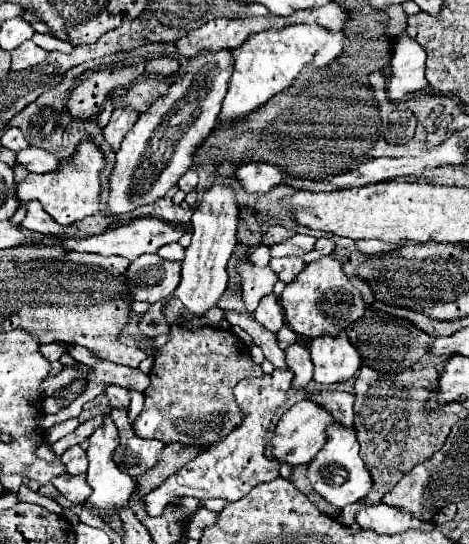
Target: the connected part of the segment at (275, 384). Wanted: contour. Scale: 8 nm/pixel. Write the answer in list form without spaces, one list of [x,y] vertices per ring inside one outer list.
[[[275,369],[271,375],[239,381],[235,387],[235,399],[239,407],[245,411],[243,423],[223,441],[219,441],[219,445],[201,451],[191,463],[187,463],[183,469],[165,479],[165,483],[159,485],[159,489],[147,493],[147,497],[143,497],[145,513],[151,517],[159,517],[169,503],[181,497],[195,497],[199,501],[207,501],[213,497],[225,501],[237,501],[245,497],[255,485],[277,479],[279,465],[275,465],[275,461],[265,457],[265,439],[271,417],[277,411],[277,407],[285,401],[285,395],[291,387],[291,379],[293,379],[291,369]]]

